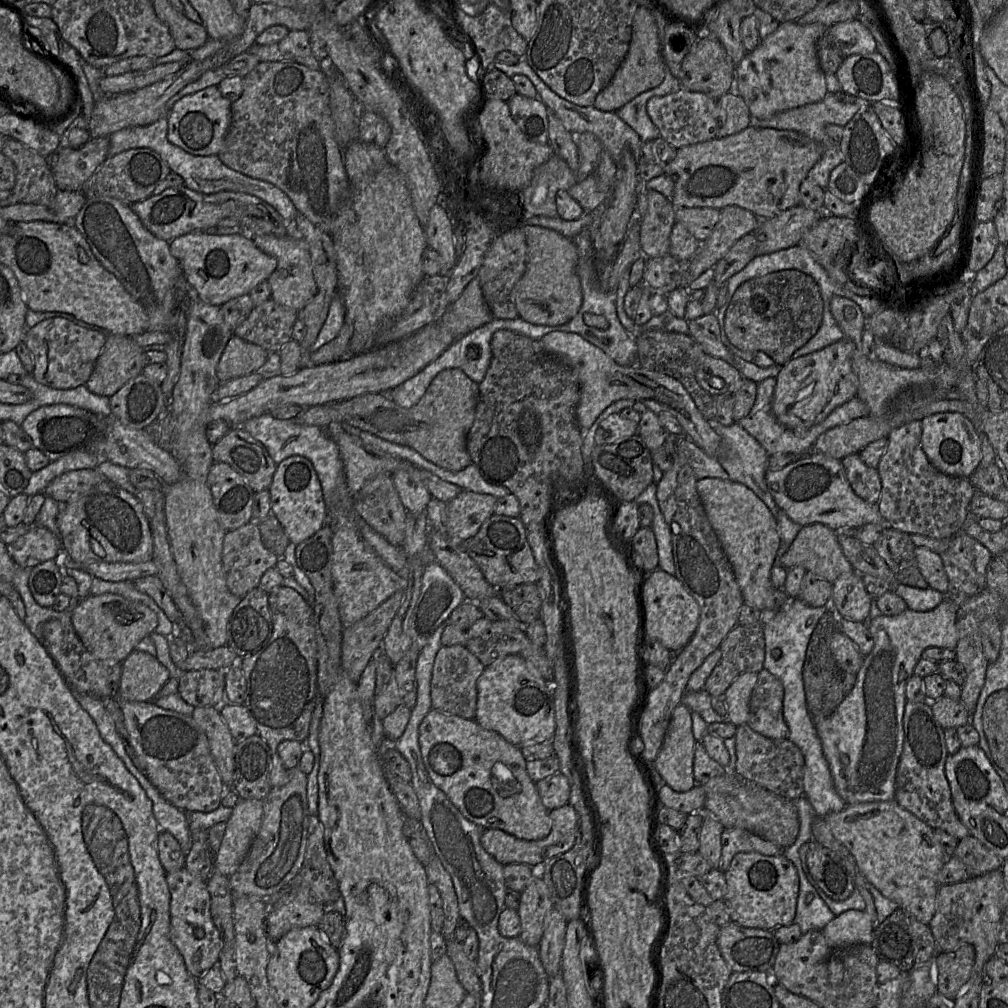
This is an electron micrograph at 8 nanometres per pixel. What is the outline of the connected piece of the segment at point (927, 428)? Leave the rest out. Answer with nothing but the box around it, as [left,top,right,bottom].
[921,412,982,478]

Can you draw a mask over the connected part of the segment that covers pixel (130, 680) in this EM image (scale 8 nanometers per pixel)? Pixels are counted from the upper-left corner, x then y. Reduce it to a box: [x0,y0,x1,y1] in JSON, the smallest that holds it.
[118,650,170,702]

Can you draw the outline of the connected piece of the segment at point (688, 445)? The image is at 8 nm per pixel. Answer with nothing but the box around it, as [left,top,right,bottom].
[676,436,729,480]

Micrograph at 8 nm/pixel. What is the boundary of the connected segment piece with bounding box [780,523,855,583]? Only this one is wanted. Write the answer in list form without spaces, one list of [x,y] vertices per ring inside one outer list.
[[[822,523],[803,526],[788,551],[781,557],[780,563],[787,569],[802,566],[830,583],[842,574],[855,571],[842,551],[836,531]]]

